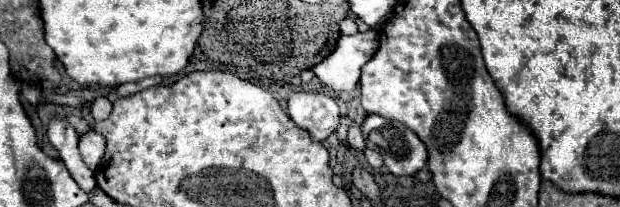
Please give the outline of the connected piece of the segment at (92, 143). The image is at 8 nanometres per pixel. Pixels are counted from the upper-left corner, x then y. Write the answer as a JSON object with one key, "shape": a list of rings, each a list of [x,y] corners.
{"shape":[[[89,130],[87,134],[83,134],[83,136],[79,138],[79,150],[81,150],[83,162],[85,162],[91,170],[95,170],[97,164],[101,162],[101,158],[103,158],[105,140],[103,140],[103,136],[101,136],[99,132]]]}

